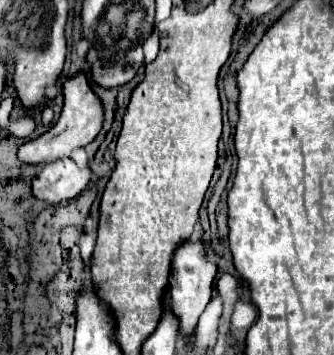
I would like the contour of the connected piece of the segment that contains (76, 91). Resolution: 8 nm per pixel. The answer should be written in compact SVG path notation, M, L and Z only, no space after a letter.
M78 72L76 76L68 78L64 82L62 92L64 92L64 108L62 108L58 122L48 132L44 132L42 136L38 136L38 138L34 138L34 140L30 140L18 148L18 158L22 162L26 162L26 164L56 162L60 158L66 158L74 148L90 144L98 136L98 132L102 130L104 106L102 106L102 100L94 94L84 72Z

